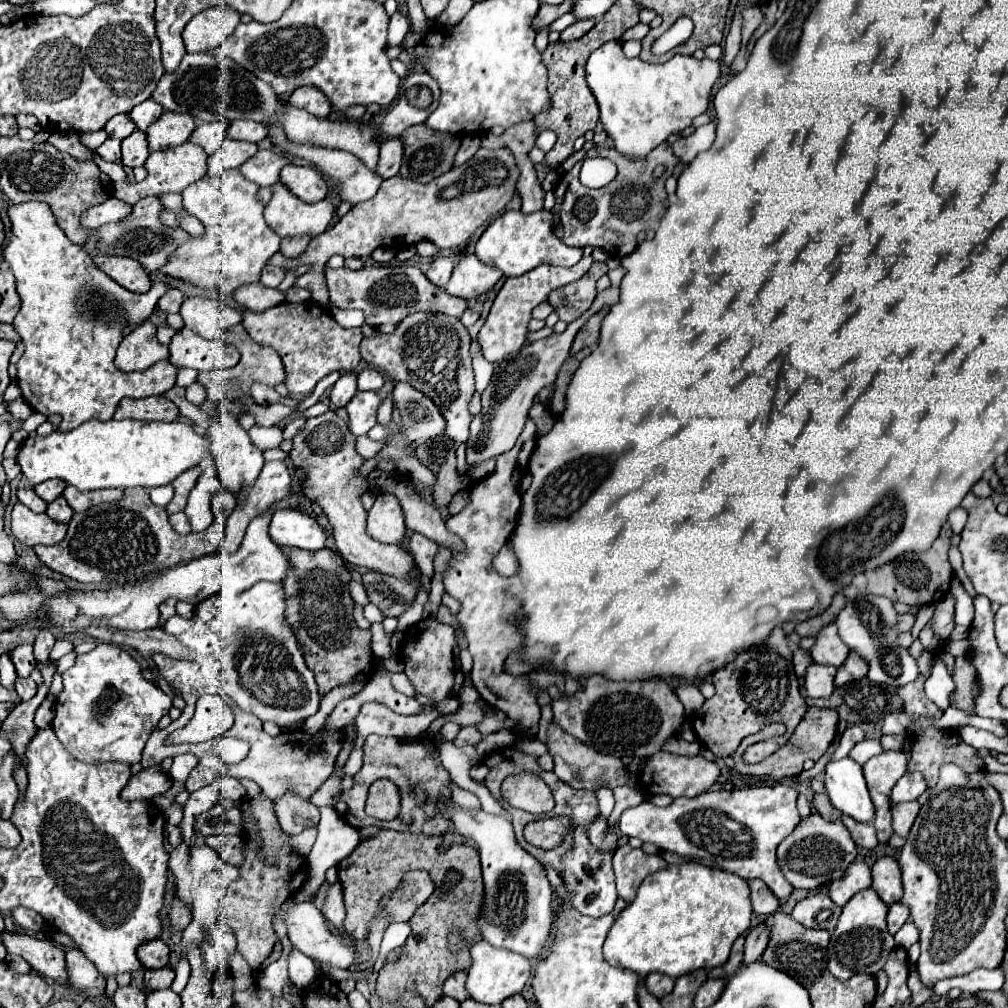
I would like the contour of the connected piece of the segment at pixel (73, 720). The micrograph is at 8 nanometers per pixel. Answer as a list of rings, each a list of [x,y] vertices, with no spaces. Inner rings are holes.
[[[98,643],[98,647],[90,653],[78,655],[76,663],[68,671],[64,671],[62,685],[62,693],[56,697],[54,703],[56,717],[52,721],[52,729],[58,741],[68,749],[68,753],[86,763],[138,763],[150,733],[156,729],[156,723],[172,707],[172,697],[166,695],[158,685],[146,681],[140,675],[140,665],[124,649],[110,643]]]

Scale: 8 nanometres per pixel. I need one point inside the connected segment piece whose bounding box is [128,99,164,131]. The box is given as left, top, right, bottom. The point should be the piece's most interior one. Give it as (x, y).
(145, 114)

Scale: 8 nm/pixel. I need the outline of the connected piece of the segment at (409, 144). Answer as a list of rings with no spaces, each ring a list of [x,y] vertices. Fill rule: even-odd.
[[[414,125],[404,135],[404,161],[400,175],[420,183],[428,183],[454,167],[454,155],[460,137],[452,133],[432,131],[426,125]]]

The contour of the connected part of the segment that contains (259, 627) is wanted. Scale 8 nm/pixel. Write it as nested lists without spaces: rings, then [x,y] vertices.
[[[258,581],[250,589],[236,595],[234,603],[226,601],[226,605],[220,605],[220,601],[216,601],[216,597],[208,597],[194,607],[194,625],[178,635],[180,643],[188,645],[188,649],[192,649],[202,663],[212,663],[218,667],[224,693],[232,697],[242,711],[254,713],[260,721],[272,721],[282,731],[300,729],[302,721],[318,711],[320,695],[314,675],[306,667],[302,651],[298,649],[292,627],[284,619],[284,589],[278,583]]]

